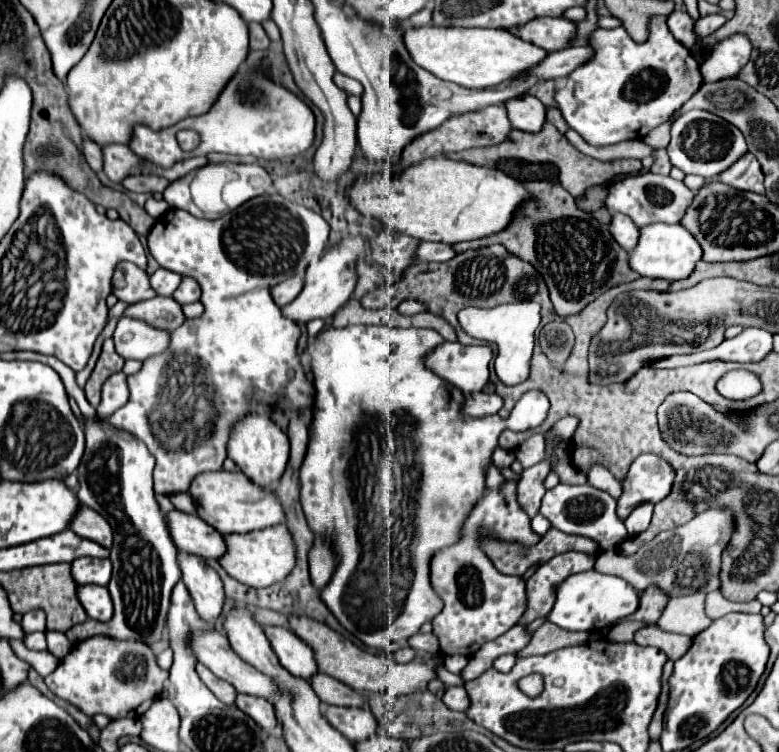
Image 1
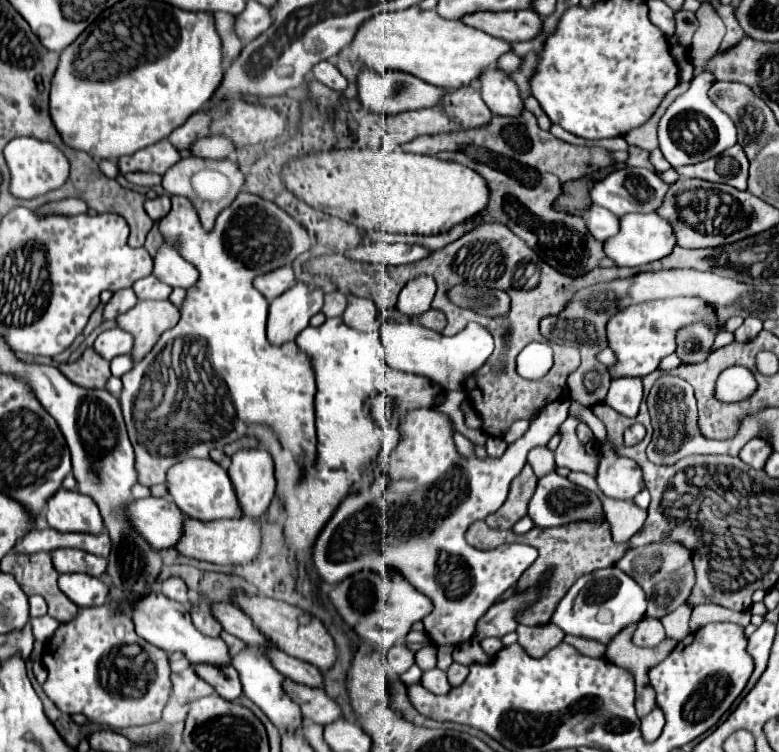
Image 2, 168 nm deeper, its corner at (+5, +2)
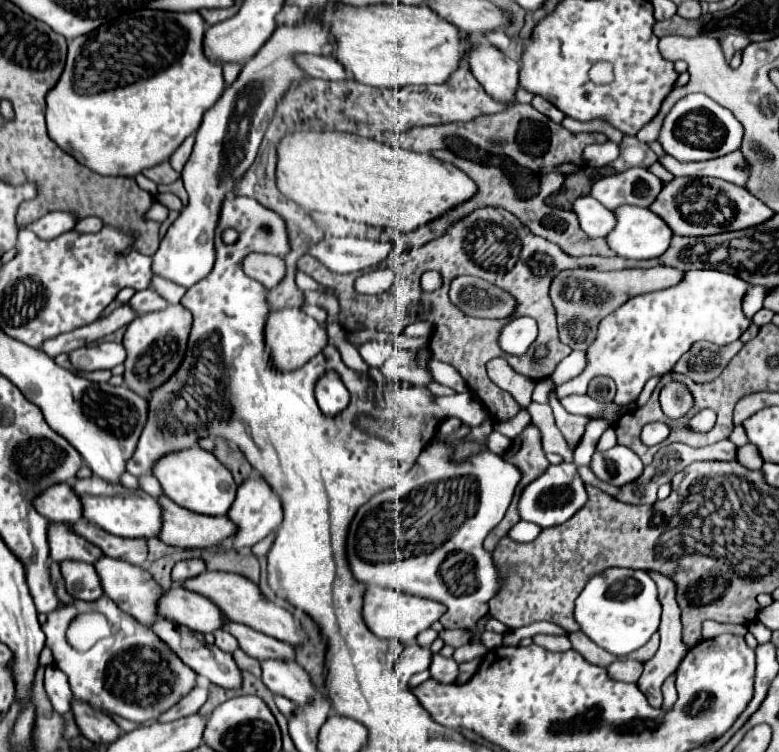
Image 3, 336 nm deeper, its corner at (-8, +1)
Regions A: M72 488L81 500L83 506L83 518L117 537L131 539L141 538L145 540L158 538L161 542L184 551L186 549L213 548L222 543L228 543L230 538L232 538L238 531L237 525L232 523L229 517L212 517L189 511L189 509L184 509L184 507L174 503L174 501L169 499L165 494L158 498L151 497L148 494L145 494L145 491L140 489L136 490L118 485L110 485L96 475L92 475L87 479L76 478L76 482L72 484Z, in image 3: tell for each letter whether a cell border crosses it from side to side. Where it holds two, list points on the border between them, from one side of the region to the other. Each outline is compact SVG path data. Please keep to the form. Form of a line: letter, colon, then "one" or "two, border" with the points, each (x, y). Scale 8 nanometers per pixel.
A: two, border (158, 498), (158, 503), (162, 509), (162, 523), (158, 538)

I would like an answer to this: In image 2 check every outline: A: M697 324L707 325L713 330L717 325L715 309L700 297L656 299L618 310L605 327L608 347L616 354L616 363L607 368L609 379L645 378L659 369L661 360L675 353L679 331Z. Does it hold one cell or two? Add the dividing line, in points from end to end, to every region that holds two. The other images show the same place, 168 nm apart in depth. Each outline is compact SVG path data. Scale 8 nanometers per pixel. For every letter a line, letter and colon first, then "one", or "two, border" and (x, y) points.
A: one

